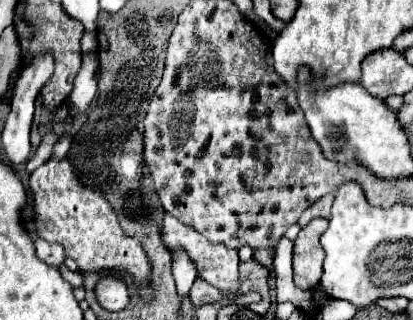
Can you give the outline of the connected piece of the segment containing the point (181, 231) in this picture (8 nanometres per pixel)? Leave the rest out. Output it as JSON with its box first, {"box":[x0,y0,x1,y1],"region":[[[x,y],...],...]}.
{"box":[161,214,239,290],"region":[[[165,214],[163,216],[163,226],[161,226],[161,240],[167,246],[169,252],[175,250],[185,250],[189,258],[193,258],[193,264],[197,266],[197,278],[205,280],[207,284],[219,288],[219,290],[237,290],[239,288],[239,256],[237,250],[229,250],[223,244],[211,244],[209,240],[205,240],[205,236],[201,236],[195,228],[189,228],[185,224],[181,224],[177,218]]]}

